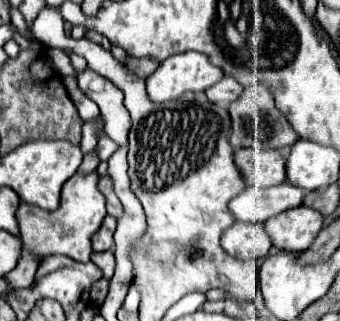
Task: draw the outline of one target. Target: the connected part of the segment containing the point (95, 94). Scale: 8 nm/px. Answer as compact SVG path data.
M90 69L78 75L78 87L100 107L104 131L108 133L108 137L114 139L118 145L126 145L130 131L130 115L122 103L122 91L112 81L98 73L92 73Z

